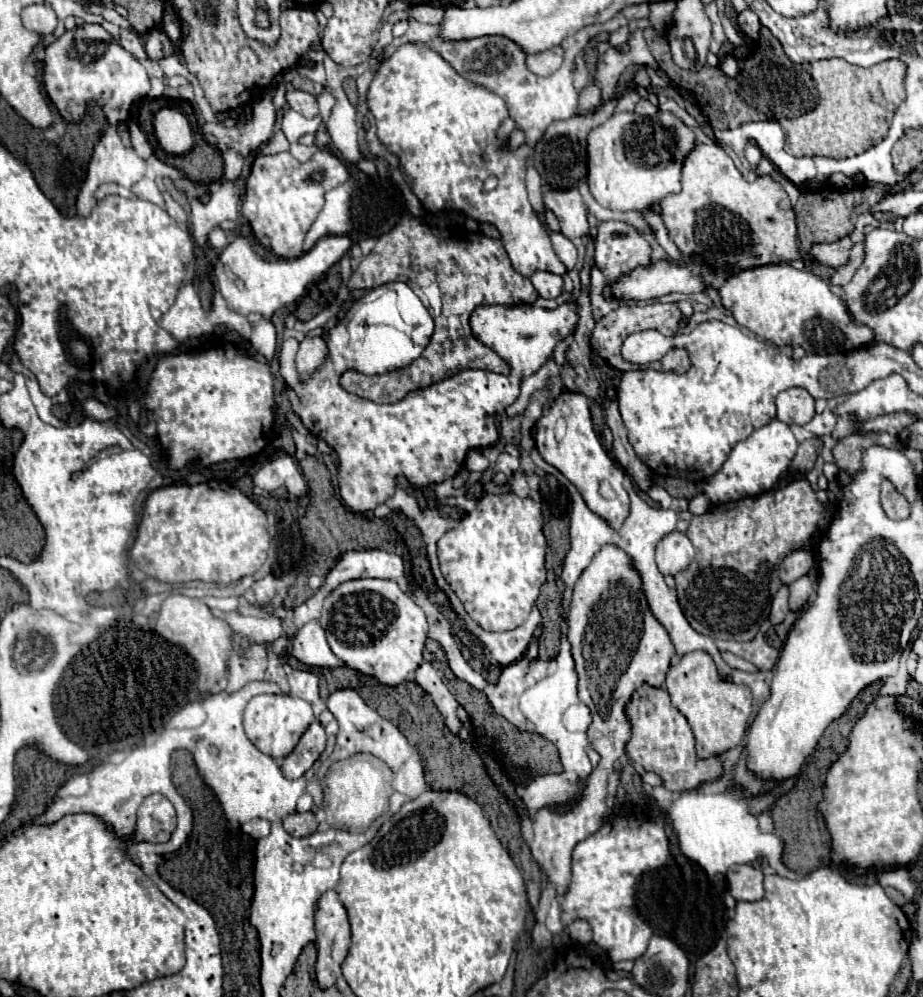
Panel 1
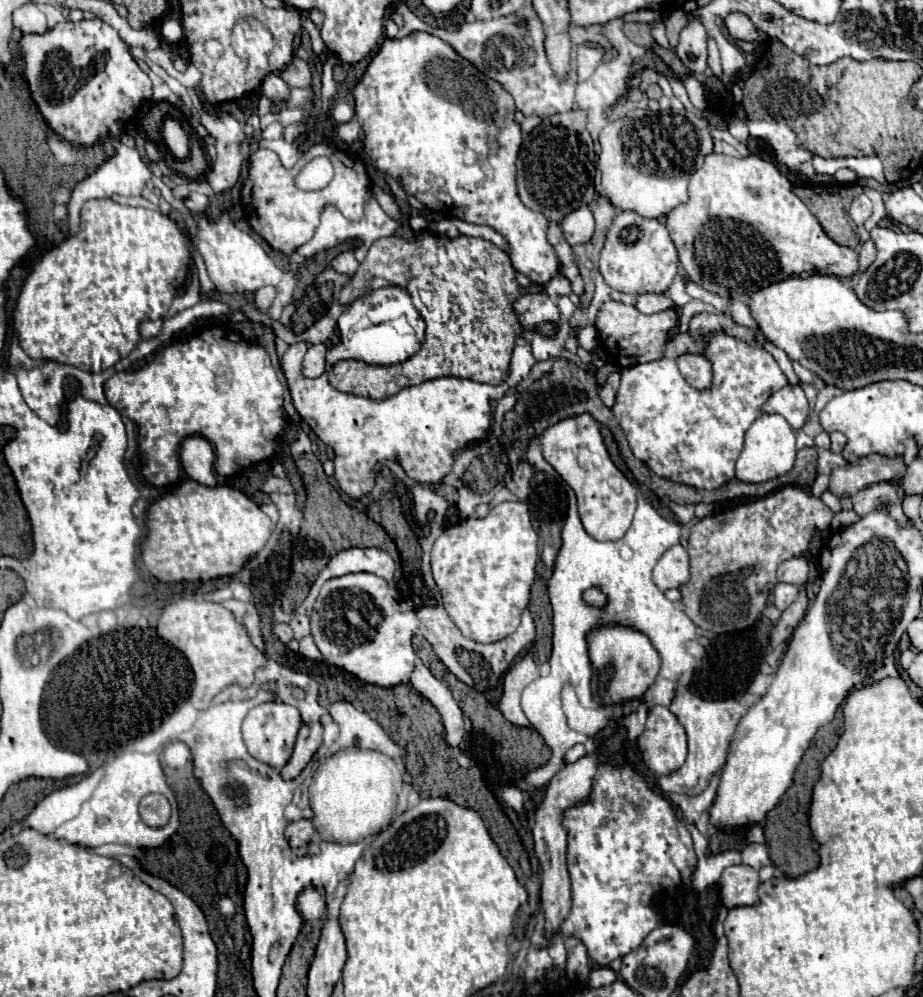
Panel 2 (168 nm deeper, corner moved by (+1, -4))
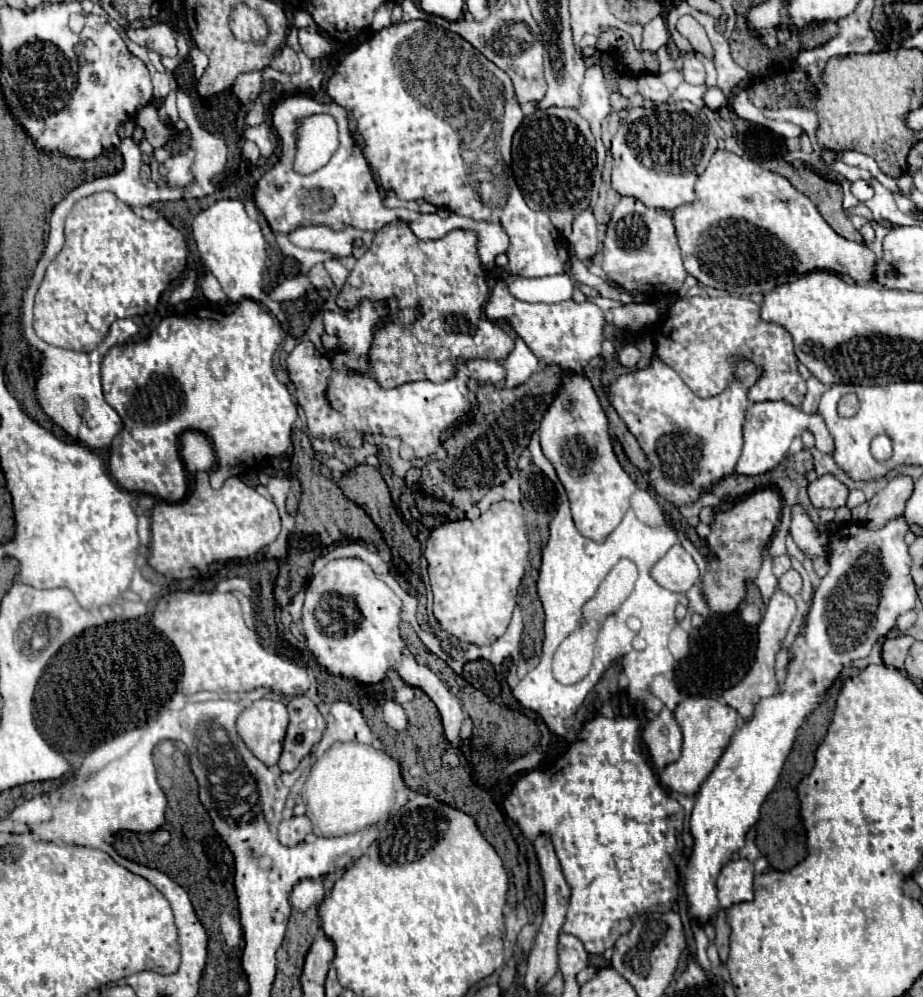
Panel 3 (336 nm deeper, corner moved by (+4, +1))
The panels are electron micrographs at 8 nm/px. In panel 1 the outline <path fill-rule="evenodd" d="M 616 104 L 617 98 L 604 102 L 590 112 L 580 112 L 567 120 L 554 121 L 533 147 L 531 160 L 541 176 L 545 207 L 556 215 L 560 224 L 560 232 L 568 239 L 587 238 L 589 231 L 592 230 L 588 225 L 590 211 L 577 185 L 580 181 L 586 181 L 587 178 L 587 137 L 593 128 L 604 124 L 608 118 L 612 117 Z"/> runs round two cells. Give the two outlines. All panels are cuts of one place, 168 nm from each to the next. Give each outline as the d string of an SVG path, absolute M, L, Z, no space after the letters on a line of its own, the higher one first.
M617 98L604 102L590 112L580 112L567 120L557 120L550 124L544 135L533 147L531 160L541 176L543 187L568 191L577 187L580 181L586 181L588 172L587 137L593 128L607 122L615 113Z
M543 187L545 207L556 215L560 232L568 239L587 238L589 231L592 230L588 225L590 211L580 194L577 187L568 191Z

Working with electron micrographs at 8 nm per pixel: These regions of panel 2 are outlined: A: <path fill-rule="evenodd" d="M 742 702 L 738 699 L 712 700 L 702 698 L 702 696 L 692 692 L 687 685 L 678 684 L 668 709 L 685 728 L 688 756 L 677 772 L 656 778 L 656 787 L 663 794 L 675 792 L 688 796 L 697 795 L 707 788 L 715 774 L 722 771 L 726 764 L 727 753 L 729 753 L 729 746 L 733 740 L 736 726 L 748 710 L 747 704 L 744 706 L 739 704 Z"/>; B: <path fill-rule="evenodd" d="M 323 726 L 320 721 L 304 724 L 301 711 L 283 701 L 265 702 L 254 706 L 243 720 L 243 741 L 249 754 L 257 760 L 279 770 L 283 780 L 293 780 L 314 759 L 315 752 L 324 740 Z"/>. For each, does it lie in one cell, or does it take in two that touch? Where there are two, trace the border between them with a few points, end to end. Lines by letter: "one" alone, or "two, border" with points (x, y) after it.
A: one
B: two, border (303, 723), (298, 730), (292, 753), (280, 770), (279, 773), (281, 775)

